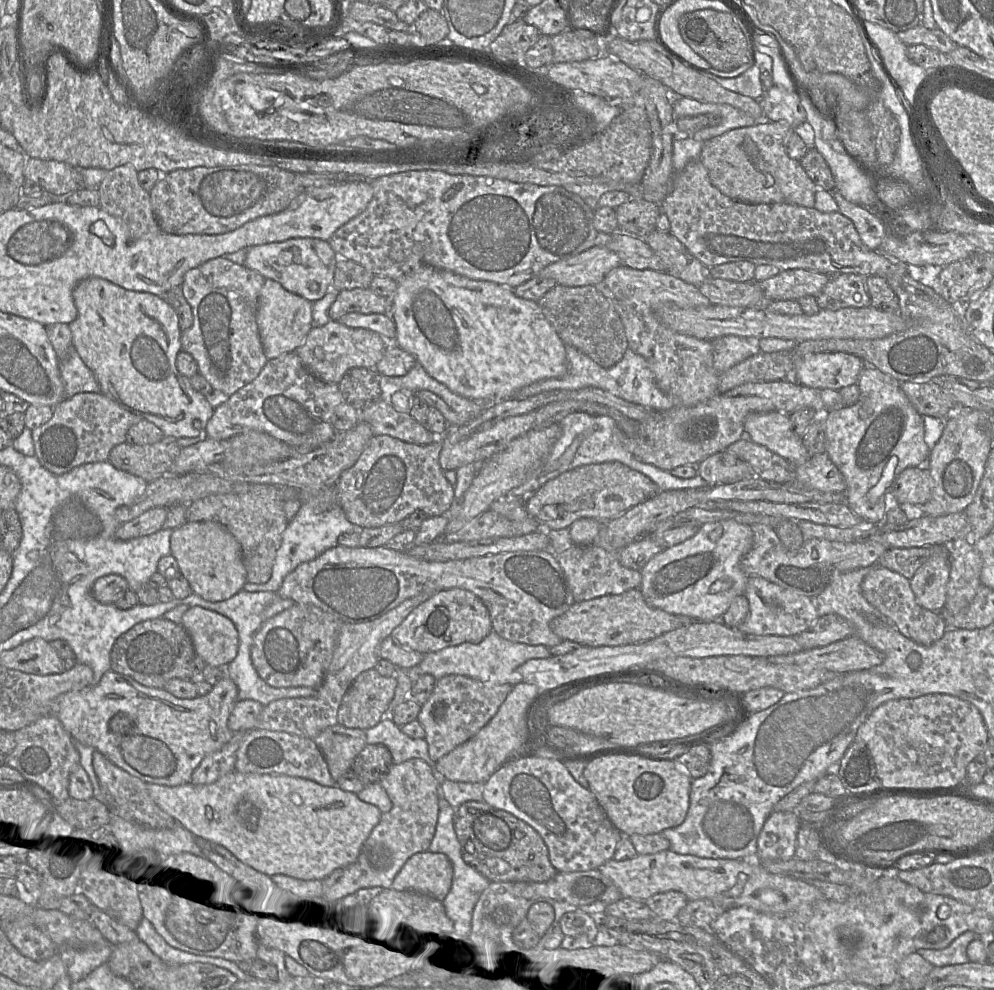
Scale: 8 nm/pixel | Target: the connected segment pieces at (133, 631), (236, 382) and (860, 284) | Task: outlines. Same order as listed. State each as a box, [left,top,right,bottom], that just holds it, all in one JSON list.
[[110,617,195,689],[181,257,268,397],[817,273,871,310]]

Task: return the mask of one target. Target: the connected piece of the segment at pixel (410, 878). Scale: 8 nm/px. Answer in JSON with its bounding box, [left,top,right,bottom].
[392,852,453,902]

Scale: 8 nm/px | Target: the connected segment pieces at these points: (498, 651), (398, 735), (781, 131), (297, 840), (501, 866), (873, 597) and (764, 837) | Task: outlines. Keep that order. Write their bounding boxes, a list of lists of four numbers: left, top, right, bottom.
[[411,630,552,685],[365,717,438,771],[700,121,817,207],[148,770,382,880],[454,801,557,883],[861,566,948,646],[757,811,800,861]]

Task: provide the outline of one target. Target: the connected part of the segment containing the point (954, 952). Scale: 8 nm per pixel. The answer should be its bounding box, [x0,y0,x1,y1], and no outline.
[916,931,977,967]

